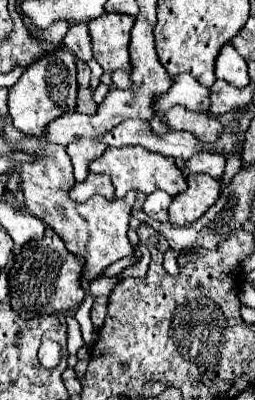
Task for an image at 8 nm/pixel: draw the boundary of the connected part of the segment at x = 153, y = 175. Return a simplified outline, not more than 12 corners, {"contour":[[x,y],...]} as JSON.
{"contour":[[140,146],[106,148],[90,172],[128,190],[176,196],[186,178],[176,160]]}

